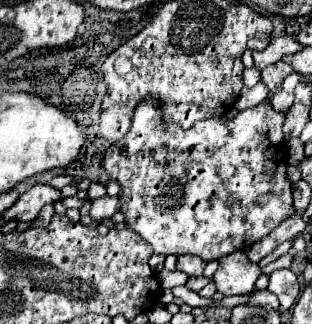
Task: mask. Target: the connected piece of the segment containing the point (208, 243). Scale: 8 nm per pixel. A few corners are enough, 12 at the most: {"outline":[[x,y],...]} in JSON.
{"outline":[[284,114],[160,128],[104,156],[154,254],[218,260],[294,214]]}

